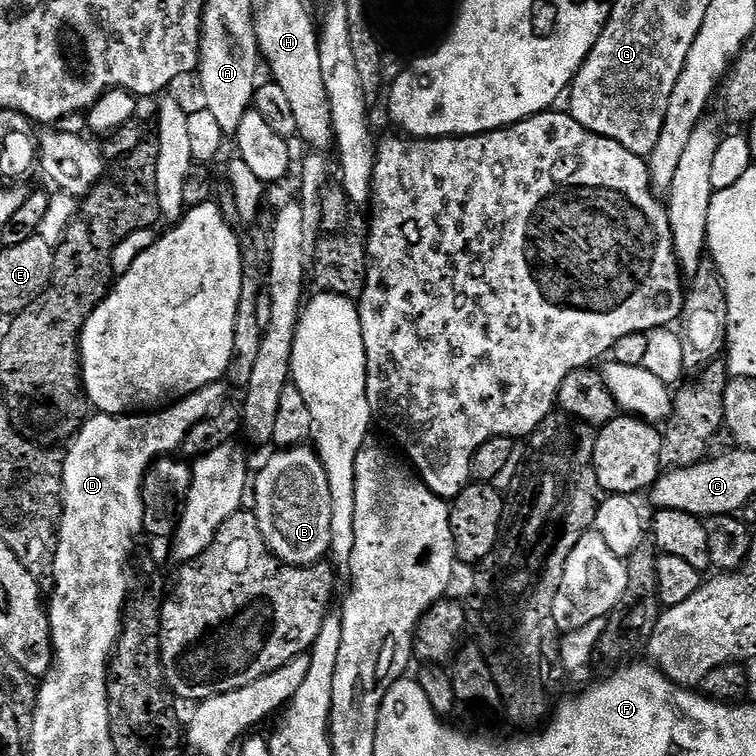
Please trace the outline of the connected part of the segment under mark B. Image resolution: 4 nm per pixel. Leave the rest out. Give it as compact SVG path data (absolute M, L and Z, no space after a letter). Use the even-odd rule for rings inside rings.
M308 446L273 451L273 456L254 476L256 505L254 511L262 538L269 550L283 562L295 568L315 566L329 555L330 482L320 461L320 455Z

